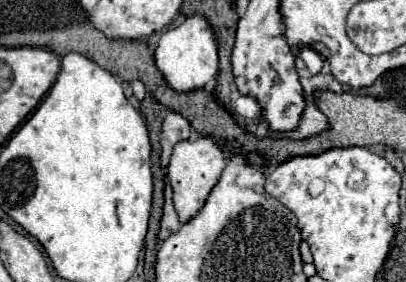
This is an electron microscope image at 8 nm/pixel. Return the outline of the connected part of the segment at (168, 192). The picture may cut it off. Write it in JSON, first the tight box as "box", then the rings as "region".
{"box":[158,185,180,241],"region":[[[166,185],[166,189],[164,189],[164,213],[162,213],[162,221],[160,221],[158,239],[164,241],[166,237],[174,235],[178,229],[180,229],[180,221],[178,221],[178,215],[174,211],[174,205],[172,205],[172,189],[170,189],[170,185]]]}

